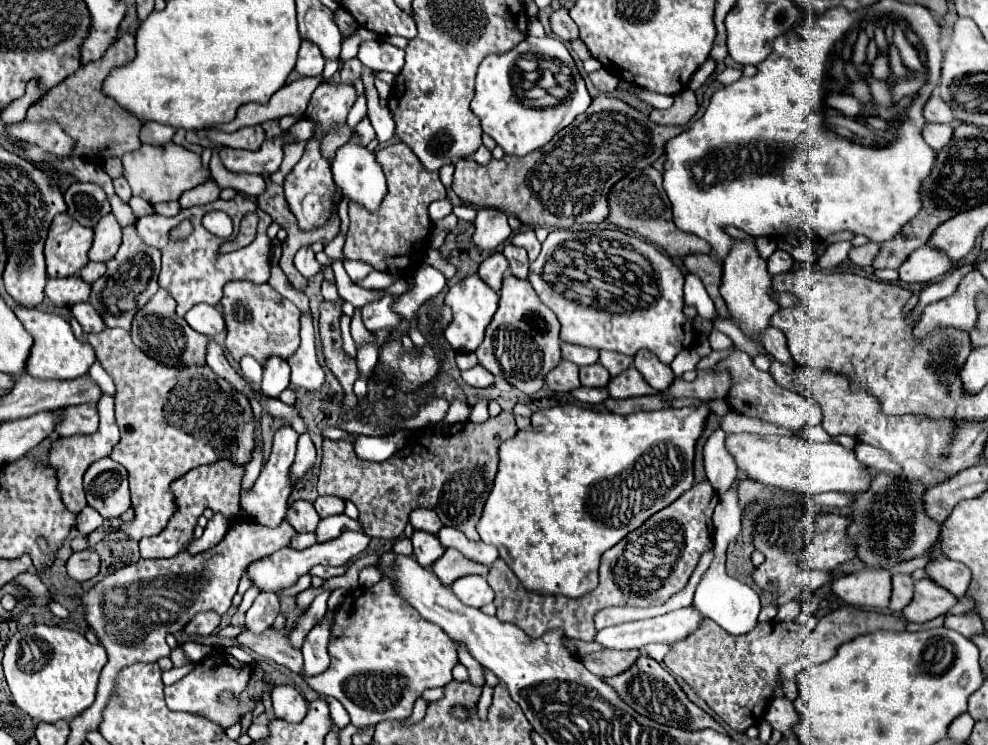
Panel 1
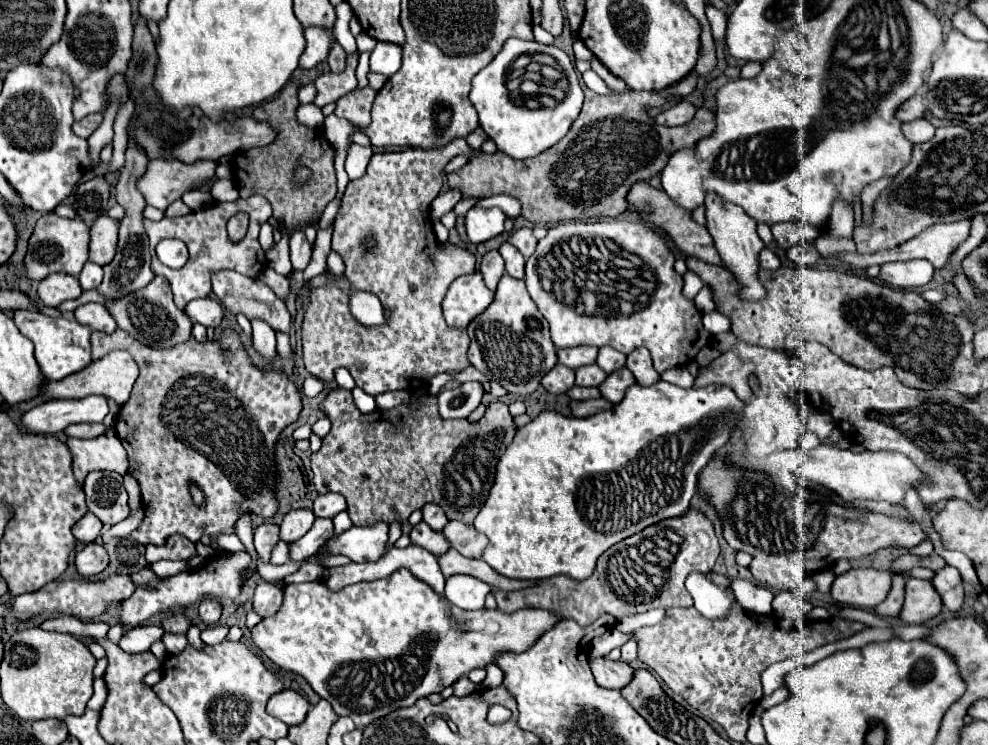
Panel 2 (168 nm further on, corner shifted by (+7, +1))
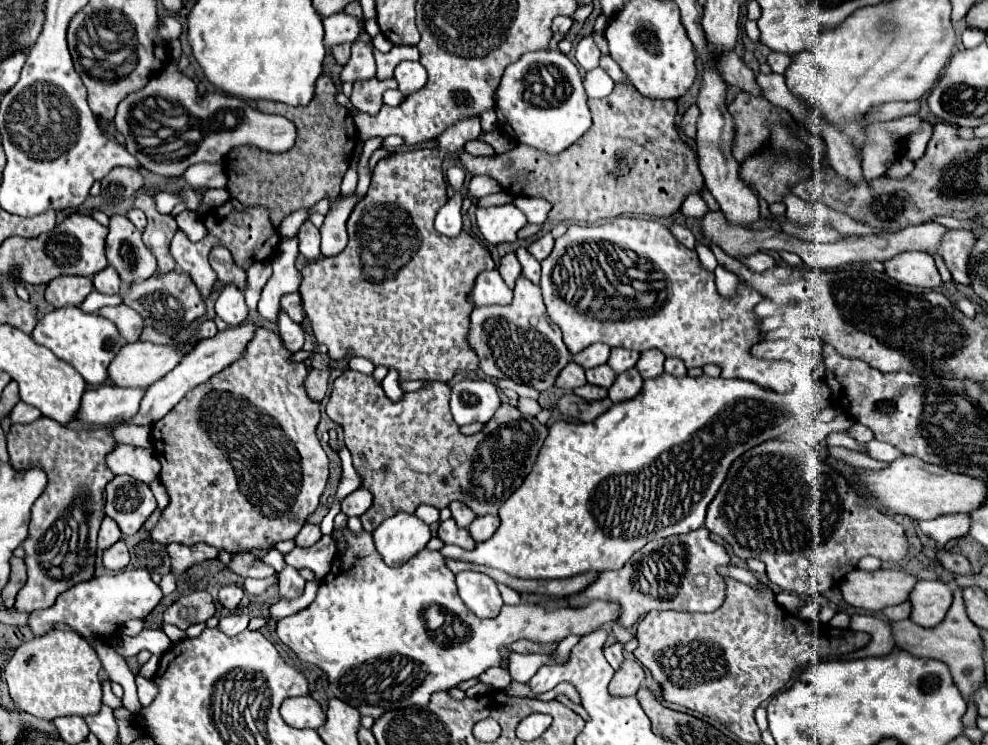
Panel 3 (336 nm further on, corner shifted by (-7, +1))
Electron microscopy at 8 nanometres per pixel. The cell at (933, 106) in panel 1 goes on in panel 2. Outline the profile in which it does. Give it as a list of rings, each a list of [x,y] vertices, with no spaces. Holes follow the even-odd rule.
[[[914,95],[914,97],[910,97],[908,101],[904,101],[898,109],[896,109],[896,119],[898,121],[912,121],[912,119],[920,119],[920,117],[924,117],[924,101],[922,101],[922,97],[920,95]]]

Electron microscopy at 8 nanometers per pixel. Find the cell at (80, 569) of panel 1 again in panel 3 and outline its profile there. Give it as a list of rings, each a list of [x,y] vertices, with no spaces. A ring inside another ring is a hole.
[[[124,541],[114,543],[114,545],[112,545],[110,549],[106,549],[104,555],[102,555],[102,563],[104,563],[104,567],[110,569],[110,571],[122,571],[122,569],[128,565],[128,561],[130,561],[130,553],[128,553]]]

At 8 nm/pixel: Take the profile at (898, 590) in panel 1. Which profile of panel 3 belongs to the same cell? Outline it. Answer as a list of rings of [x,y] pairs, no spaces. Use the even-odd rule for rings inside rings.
[[[904,601],[900,605],[892,605],[892,607],[886,607],[882,609],[882,613],[886,615],[888,621],[902,621],[902,619],[908,619],[910,613],[912,613],[912,603],[910,601]]]

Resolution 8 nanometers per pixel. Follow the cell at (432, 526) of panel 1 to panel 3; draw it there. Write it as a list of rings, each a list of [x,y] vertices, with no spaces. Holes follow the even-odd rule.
[[[454,501],[452,505],[450,505],[450,511],[452,511],[452,519],[456,521],[456,525],[458,527],[468,527],[472,521],[474,521],[474,513],[464,505],[464,503],[460,503],[460,501]]]

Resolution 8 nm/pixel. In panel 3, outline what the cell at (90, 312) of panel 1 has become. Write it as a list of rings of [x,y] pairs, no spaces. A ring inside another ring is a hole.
[[[116,305],[116,307],[102,307],[98,311],[102,317],[114,321],[114,325],[118,327],[120,335],[128,341],[128,343],[134,343],[138,341],[140,337],[140,331],[144,327],[144,321],[142,317],[128,305]]]

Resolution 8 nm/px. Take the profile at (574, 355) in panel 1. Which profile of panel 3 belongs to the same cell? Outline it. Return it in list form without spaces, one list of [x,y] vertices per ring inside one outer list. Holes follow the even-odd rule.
[[[594,343],[590,347],[586,347],[584,351],[576,353],[572,359],[574,363],[582,365],[584,369],[592,369],[592,367],[598,367],[598,365],[604,365],[610,357],[610,347],[606,347],[604,343]]]

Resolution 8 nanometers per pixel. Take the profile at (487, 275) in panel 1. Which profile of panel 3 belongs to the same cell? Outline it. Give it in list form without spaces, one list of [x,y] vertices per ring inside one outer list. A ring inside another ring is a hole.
[[[506,253],[502,259],[500,259],[500,267],[498,267],[504,283],[514,289],[514,281],[520,277],[520,265],[518,265],[518,259],[514,253]]]

